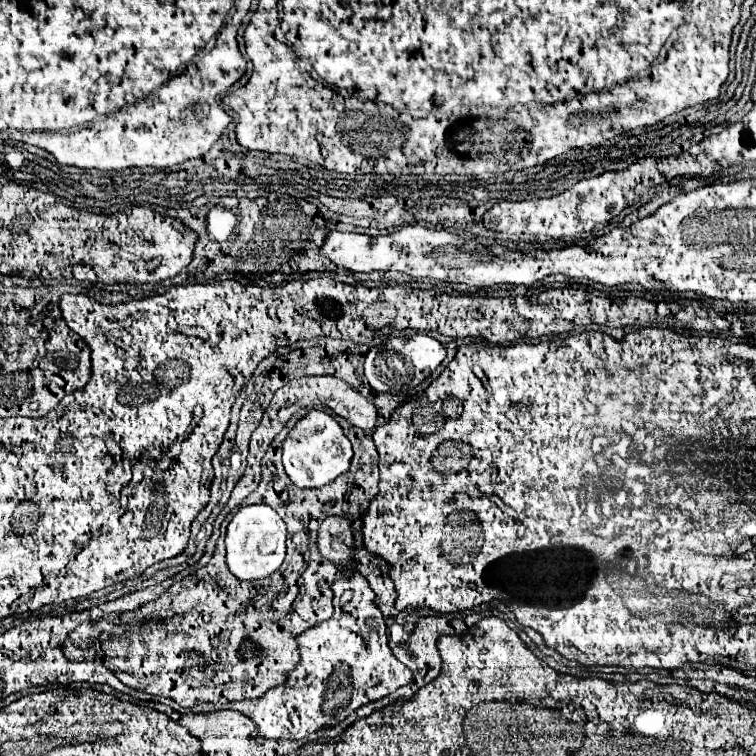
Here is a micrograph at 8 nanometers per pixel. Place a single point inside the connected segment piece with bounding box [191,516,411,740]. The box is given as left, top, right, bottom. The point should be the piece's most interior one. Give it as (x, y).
(346, 662)

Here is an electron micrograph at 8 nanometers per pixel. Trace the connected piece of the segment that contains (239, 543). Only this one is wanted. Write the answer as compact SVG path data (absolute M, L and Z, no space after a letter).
M267 504L241 506L227 526L225 546L227 546L227 566L239 580L257 580L273 574L285 558L285 522Z

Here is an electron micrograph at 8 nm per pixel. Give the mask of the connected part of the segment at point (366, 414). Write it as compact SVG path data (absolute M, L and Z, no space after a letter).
M305 376L305 378L297 378L297 380L291 380L289 384L285 384L283 388L279 388L271 402L269 402L269 408L265 410L263 414L263 420L261 424L255 428L255 432L251 434L251 442L249 442L249 460L247 460L247 468L243 472L243 476L239 478L239 482L235 484L233 492L231 492L231 498L229 498L229 504L227 504L227 510L223 512L223 516L233 510L235 506L241 504L241 500L245 496L249 496L257 484L259 484L259 478L261 478L261 464L259 460L263 458L265 450L269 448L271 440L283 430L283 426L289 422L289 418L303 406L311 406L311 408L319 408L319 406L327 406L331 408L335 414L347 418L351 424L367 430L367 428L373 428L375 426L375 420L377 420L377 410L375 406L365 398L361 396L355 388L351 388L347 382L335 378L335 376Z

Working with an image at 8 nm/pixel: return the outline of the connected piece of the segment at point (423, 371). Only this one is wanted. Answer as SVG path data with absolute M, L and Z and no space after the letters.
M423 334L413 338L387 338L385 342L373 346L365 356L365 378L375 392L399 392L401 388L411 388L421 384L445 358L445 348L439 340Z

